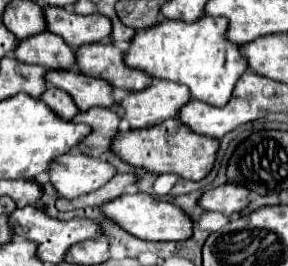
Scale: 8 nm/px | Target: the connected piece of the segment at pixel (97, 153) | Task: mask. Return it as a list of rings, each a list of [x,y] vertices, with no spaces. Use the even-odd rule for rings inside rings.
[[[95,107],[89,111],[77,113],[71,123],[85,123],[91,127],[91,133],[77,143],[77,151],[89,157],[101,157],[109,151],[111,137],[119,131],[119,117],[113,109]]]

